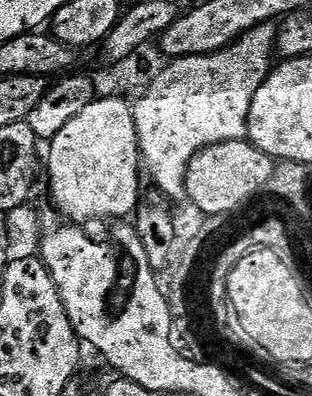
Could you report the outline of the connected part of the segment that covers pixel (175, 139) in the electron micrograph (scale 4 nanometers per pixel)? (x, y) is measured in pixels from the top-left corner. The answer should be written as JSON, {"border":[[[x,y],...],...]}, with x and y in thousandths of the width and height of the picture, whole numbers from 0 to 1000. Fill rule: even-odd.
{"border":[[[843,56],[827,71],[788,81],[763,104],[744,106],[683,136],[554,146],[526,177],[429,258],[423,290],[449,356],[449,394],[458,427],[487,447],[503,482],[542,505],[587,503],[596,490],[596,439],[609,404],[663,369],[702,359],[750,359],[795,346],[801,268],[827,222],[878,174],[872,136],[888,124],[891,76],[875,58]]]}

